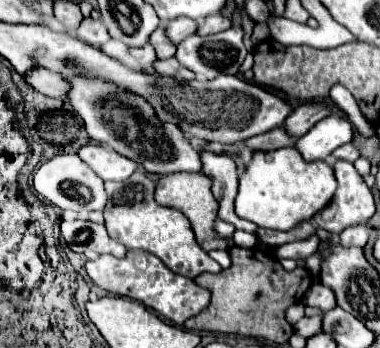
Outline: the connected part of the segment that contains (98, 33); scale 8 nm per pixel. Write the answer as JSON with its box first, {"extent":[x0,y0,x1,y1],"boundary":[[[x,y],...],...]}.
{"extent":[78,18,110,46],"boundary":[[[84,18],[80,28],[78,28],[78,38],[92,44],[92,46],[102,46],[104,42],[110,40],[104,24],[100,20],[94,18]]]}

